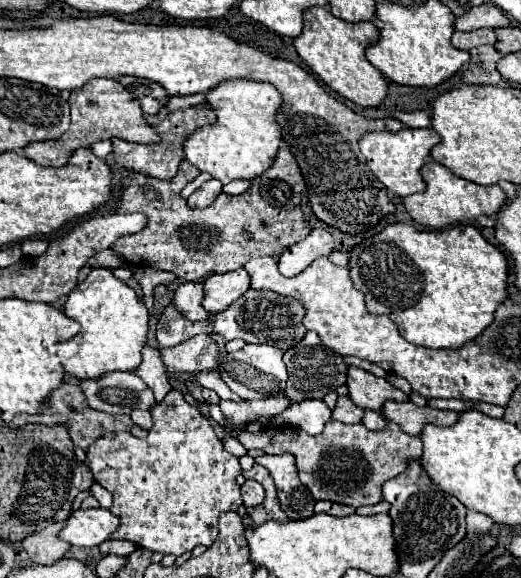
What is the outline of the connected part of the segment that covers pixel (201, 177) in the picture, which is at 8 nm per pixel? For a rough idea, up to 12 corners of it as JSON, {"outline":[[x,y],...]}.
{"outline":[[208,173],[199,174],[182,190],[181,196],[187,199],[194,190],[210,180]]}

